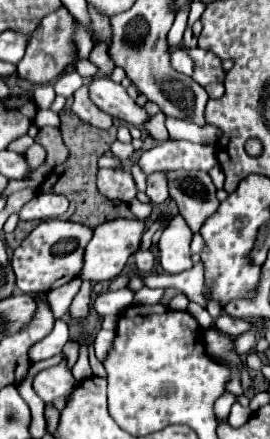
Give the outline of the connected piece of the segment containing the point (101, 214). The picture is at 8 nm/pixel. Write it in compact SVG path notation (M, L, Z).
M61 114L61 132L63 132L63 140L65 146L69 148L69 158L63 164L63 174L55 180L53 184L53 192L61 192L69 198L71 208L67 210L65 218L67 220L75 220L81 224L87 224L91 228L99 226L105 220L111 218L135 218L129 212L129 206L125 202L117 202L117 200L109 200L105 196L99 194L97 186L95 186L95 176L97 176L97 158L101 154L105 154L111 146L111 142L115 140L117 128L109 128L109 130L97 130L91 124L85 124L81 118L71 116L71 114Z

